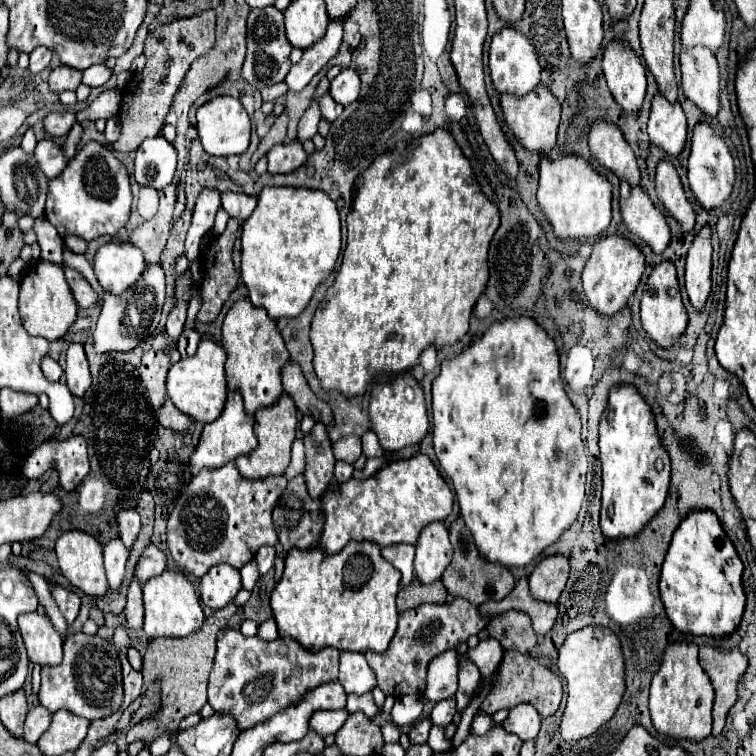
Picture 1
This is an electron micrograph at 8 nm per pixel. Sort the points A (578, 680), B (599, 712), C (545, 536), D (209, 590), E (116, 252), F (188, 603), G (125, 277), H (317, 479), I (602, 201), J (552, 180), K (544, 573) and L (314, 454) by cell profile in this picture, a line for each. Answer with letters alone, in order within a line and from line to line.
A B
C
D
E G
F
H L
I J
K

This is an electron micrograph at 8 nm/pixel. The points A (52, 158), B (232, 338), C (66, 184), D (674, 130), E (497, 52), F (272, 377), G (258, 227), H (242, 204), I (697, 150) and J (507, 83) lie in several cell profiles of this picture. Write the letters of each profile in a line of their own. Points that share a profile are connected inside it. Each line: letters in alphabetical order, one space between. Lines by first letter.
A
B F
C
D
E J
G
H
I

